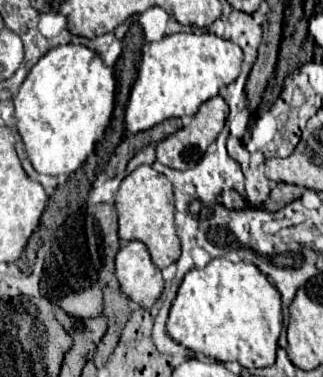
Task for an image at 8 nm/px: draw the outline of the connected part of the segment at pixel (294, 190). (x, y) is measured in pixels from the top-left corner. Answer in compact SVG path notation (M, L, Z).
M276 184L274 190L270 192L270 198L268 202L264 202L262 208L266 208L268 212L276 212L276 210L282 210L286 208L290 202L298 200L300 196L304 194L304 188L302 186L294 186L294 184Z

